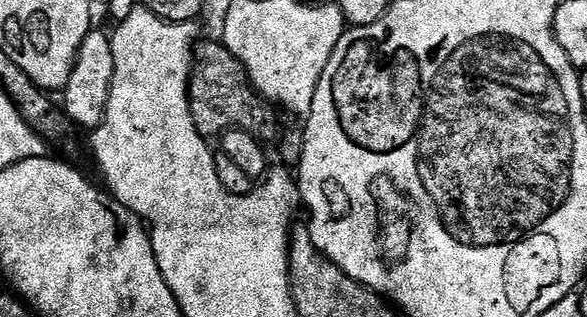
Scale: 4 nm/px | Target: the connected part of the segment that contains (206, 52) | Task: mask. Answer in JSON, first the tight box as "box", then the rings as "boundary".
{"box":[189,40,278,143],"boundary":[[[198,40],[194,44],[193,71],[189,75],[189,106],[195,127],[206,139],[220,138],[228,129],[245,129],[265,143],[278,136],[278,110],[270,102],[259,100],[249,84],[243,63],[235,59],[235,55],[231,55],[229,48],[220,40]]]}

